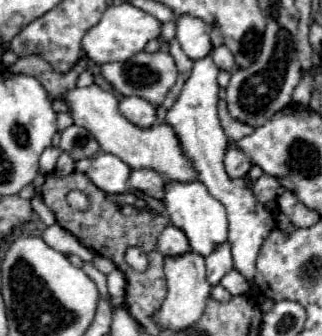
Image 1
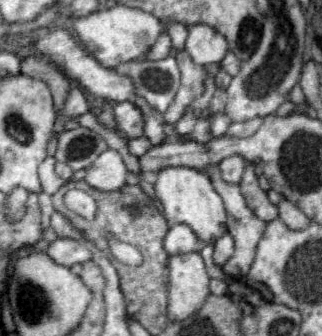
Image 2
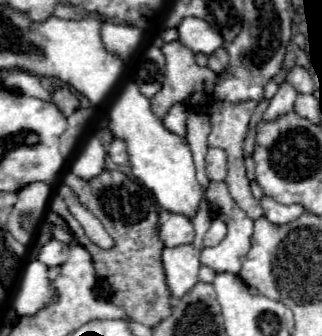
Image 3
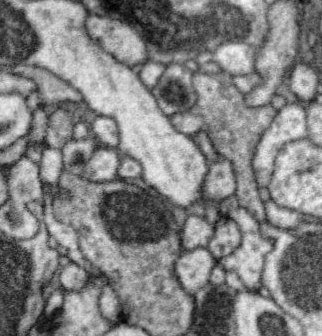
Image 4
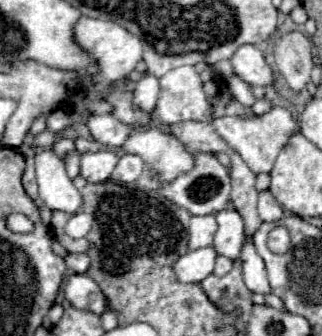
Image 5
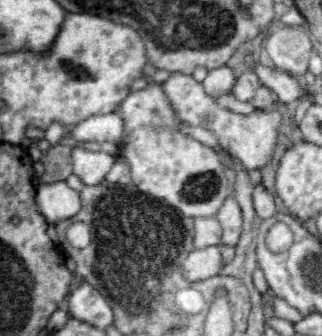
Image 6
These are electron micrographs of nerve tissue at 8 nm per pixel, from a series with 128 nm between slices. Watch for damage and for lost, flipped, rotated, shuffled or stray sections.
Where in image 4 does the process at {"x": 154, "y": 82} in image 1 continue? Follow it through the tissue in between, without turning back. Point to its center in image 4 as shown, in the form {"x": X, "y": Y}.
{"x": 174, "y": 93}

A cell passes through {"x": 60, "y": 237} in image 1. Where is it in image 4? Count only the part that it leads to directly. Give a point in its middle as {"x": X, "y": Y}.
{"x": 73, "y": 278}

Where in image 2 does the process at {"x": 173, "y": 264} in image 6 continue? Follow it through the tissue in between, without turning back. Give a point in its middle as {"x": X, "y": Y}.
{"x": 128, "y": 214}

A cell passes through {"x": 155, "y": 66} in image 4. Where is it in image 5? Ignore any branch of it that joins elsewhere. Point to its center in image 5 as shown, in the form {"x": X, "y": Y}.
{"x": 147, "y": 91}

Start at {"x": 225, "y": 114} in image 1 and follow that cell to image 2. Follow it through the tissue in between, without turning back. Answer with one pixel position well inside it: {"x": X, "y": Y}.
{"x": 247, "y": 129}

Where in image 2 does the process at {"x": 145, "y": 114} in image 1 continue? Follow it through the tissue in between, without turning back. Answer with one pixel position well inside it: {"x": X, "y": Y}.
{"x": 130, "y": 119}

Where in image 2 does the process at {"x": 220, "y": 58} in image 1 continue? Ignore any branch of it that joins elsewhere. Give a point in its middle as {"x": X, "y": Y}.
{"x": 231, "y": 64}

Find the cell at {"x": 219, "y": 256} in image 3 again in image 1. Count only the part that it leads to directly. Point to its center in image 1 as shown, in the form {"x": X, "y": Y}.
{"x": 195, "y": 113}

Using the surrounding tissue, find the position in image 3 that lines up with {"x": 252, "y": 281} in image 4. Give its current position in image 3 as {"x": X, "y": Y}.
{"x": 243, "y": 275}

